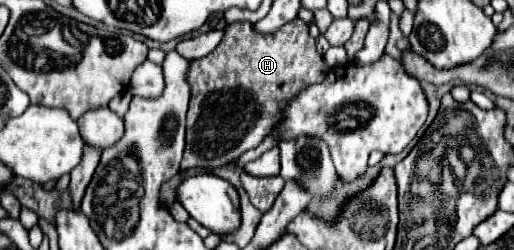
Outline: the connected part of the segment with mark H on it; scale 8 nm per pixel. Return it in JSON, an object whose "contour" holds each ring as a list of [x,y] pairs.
{"contour":[[[302,19],[290,21],[274,37],[258,37],[250,23],[226,25],[218,47],[190,65],[192,97],[182,169],[222,167],[236,161],[244,151],[258,147],[282,119],[282,107],[308,85],[322,83],[328,71]]]}

